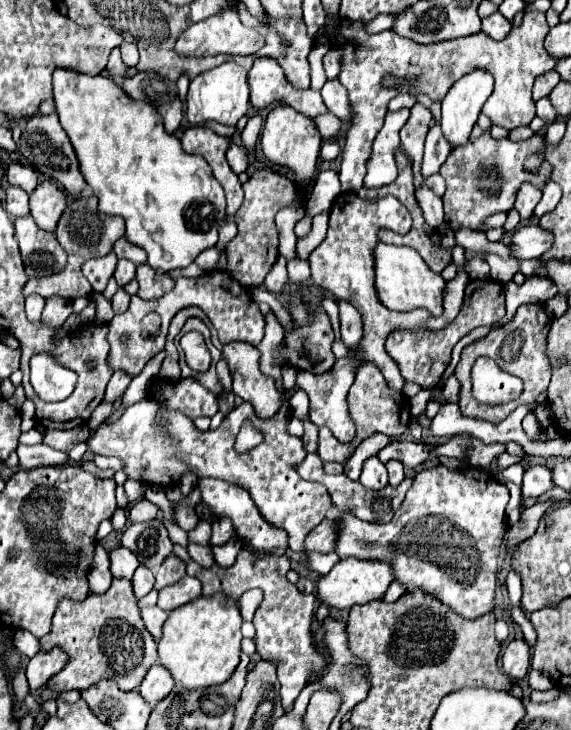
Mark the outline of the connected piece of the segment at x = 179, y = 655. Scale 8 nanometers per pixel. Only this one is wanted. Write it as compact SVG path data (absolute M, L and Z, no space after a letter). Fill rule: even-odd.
M217 592L173 610L163 626L157 650L161 666L171 672L177 686L193 690L223 684L235 672L241 654L241 614L237 602Z

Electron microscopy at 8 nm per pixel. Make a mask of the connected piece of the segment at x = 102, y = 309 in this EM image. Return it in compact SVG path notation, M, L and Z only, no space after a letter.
M91 294L91 298L97 302L97 318L101 320L101 322L105 322L107 324L107 320L109 318L113 318L115 314L113 314L113 308L111 308L111 304L105 300L105 296L103 294Z

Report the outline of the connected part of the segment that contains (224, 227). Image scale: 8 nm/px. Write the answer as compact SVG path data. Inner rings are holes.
M225 218L225 222L219 226L219 236L221 236L219 244L221 244L221 248L223 248L235 234L237 234L237 226L235 226L233 218Z

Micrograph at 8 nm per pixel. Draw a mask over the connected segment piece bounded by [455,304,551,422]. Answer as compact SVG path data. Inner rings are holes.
M523 304L523 306L519 306L513 322L505 324L499 330L491 330L485 338L465 346L461 360L455 368L455 376L461 384L461 392L459 392L461 414L481 418L481 420L487 420L487 422L501 422L503 418L507 418L507 414L511 414L518 406L533 402L540 393L547 389L550 381L545 380L551 378L551 360L549 360L549 356L545 356L549 324L551 324L551 318L547 316L543 304ZM479 356L493 358L505 372L521 378L525 387L519 399L505 404L484 406L471 396L471 368L473 368L473 364Z

